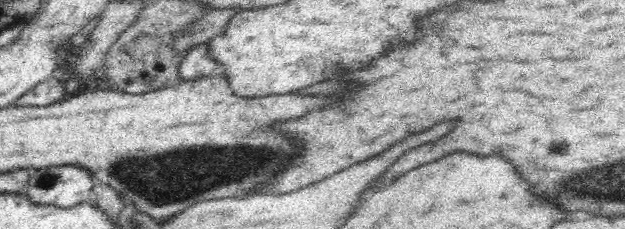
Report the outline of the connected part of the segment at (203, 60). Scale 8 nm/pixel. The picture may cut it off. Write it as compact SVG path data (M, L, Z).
M198 43L178 66L178 73L184 81L207 77L217 71L221 71L220 63L208 53L206 43Z

